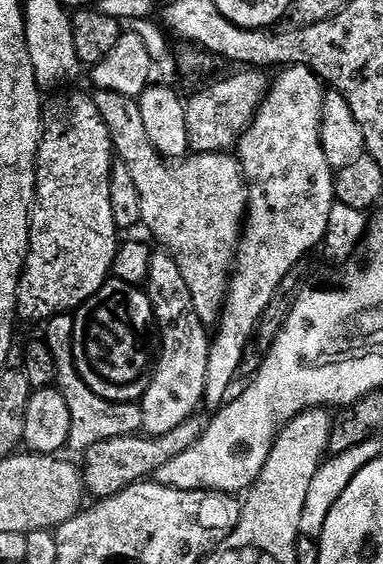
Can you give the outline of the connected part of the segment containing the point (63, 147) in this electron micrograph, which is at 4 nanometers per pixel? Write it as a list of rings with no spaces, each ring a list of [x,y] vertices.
[[[63,91],[52,96],[55,98],[52,101],[48,100],[43,107],[43,140],[39,143],[39,154],[35,160],[35,204],[31,207],[31,242],[27,248],[27,260],[23,263],[23,273],[19,276],[17,317],[20,322],[40,321],[40,323],[46,323],[59,313],[71,313],[79,309],[93,295],[97,295],[97,291],[101,291],[101,287],[112,276],[111,268],[115,262],[115,251],[121,241],[120,234],[113,223],[113,203],[109,203],[109,179],[113,164],[113,150],[107,124],[101,119],[94,100],[90,96],[67,92],[71,91]]]

